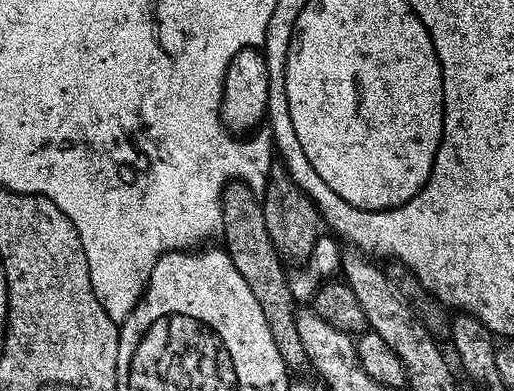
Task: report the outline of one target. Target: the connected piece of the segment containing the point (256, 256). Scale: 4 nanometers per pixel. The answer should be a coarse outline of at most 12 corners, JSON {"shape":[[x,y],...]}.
{"shape":[[249,183],[224,190],[226,250],[285,364],[308,360],[297,297]]}

